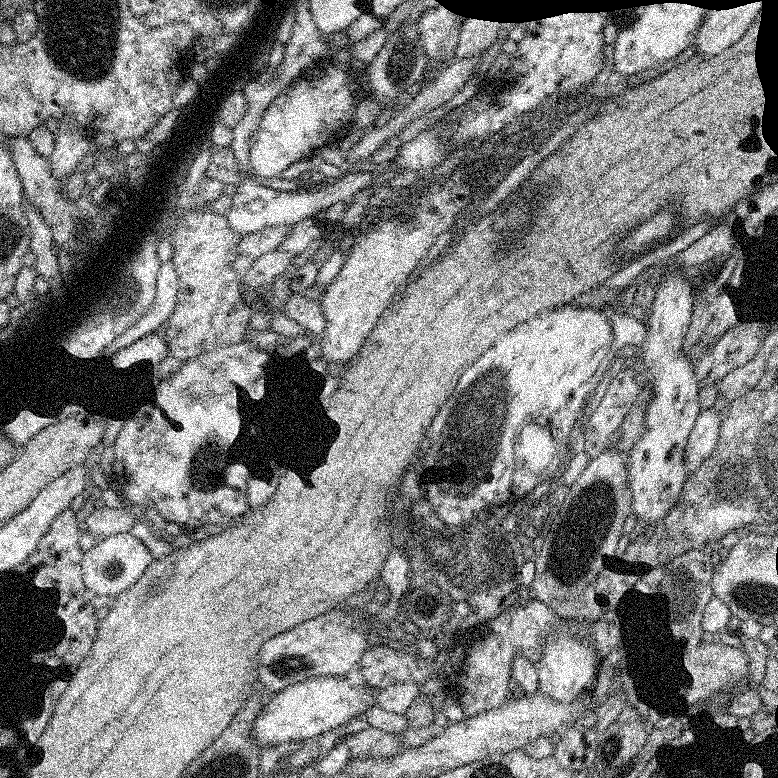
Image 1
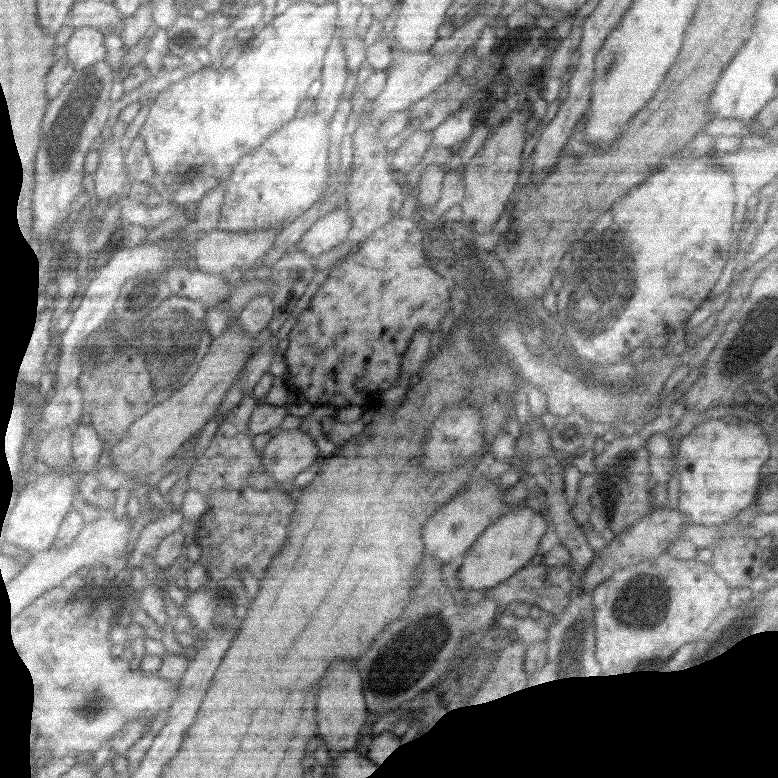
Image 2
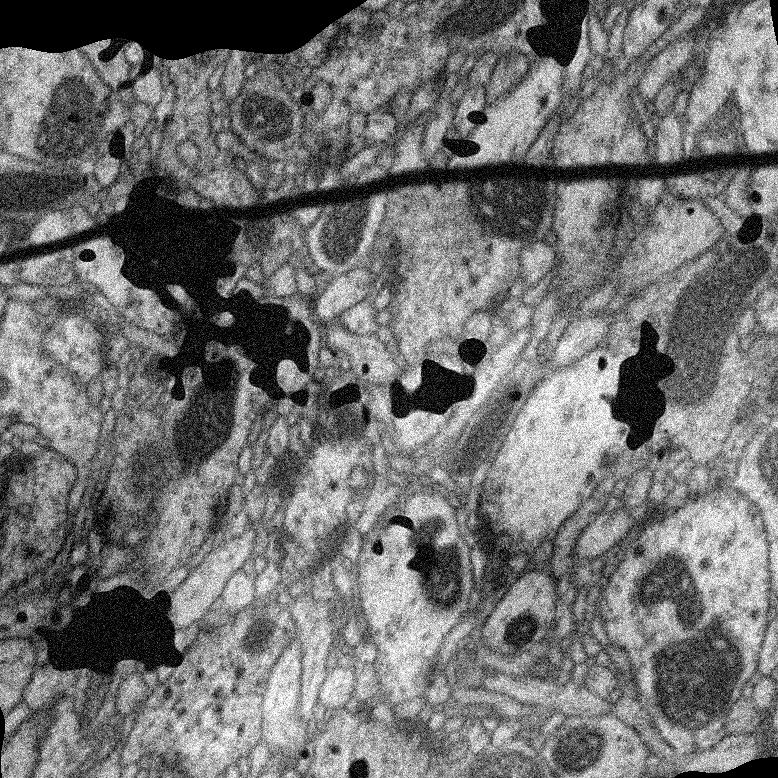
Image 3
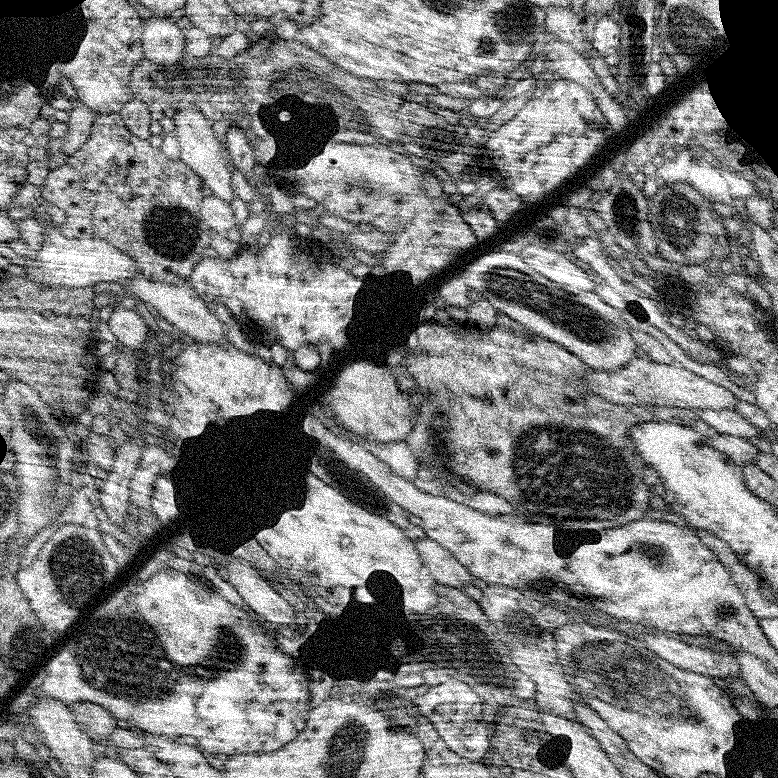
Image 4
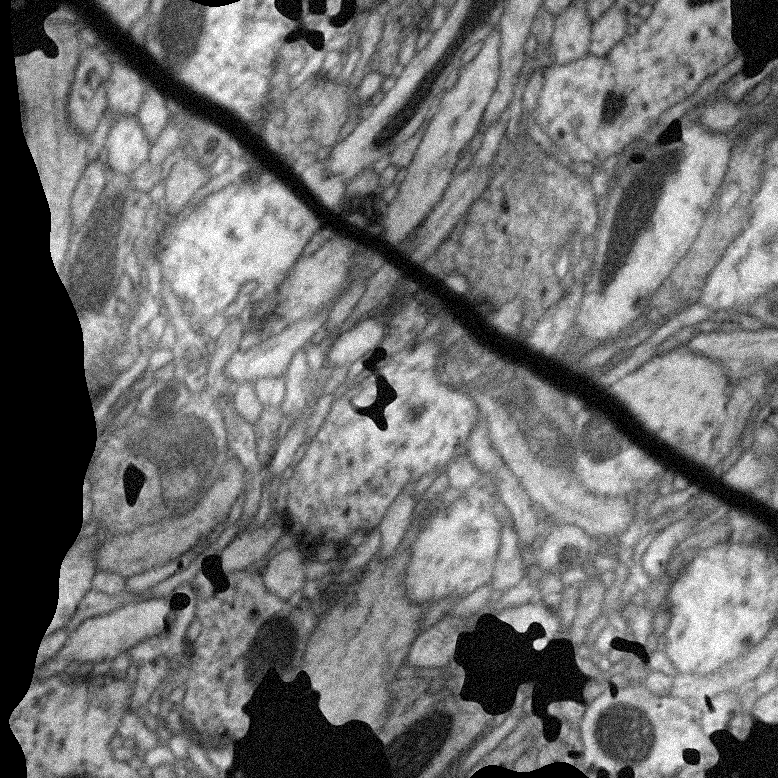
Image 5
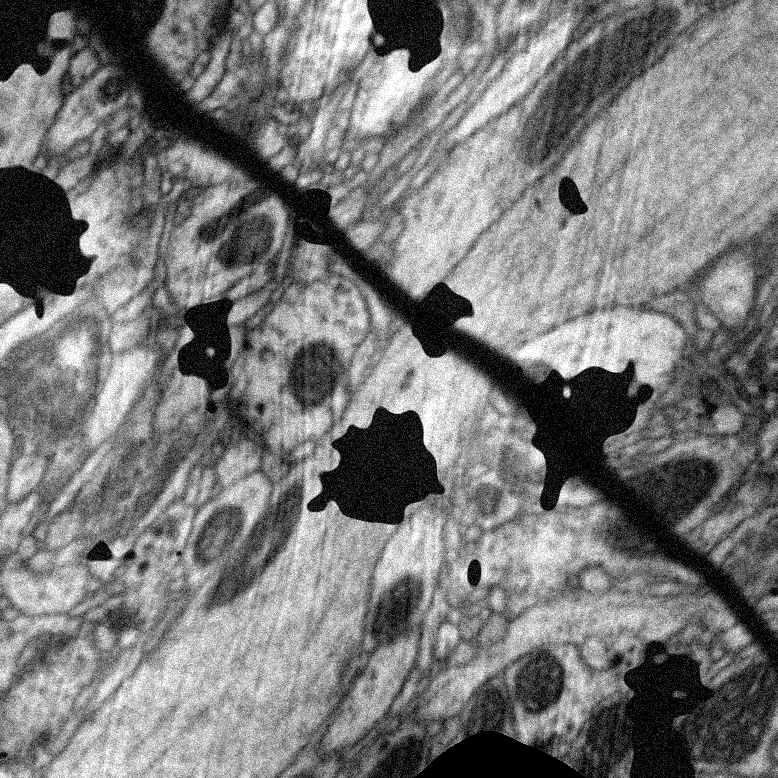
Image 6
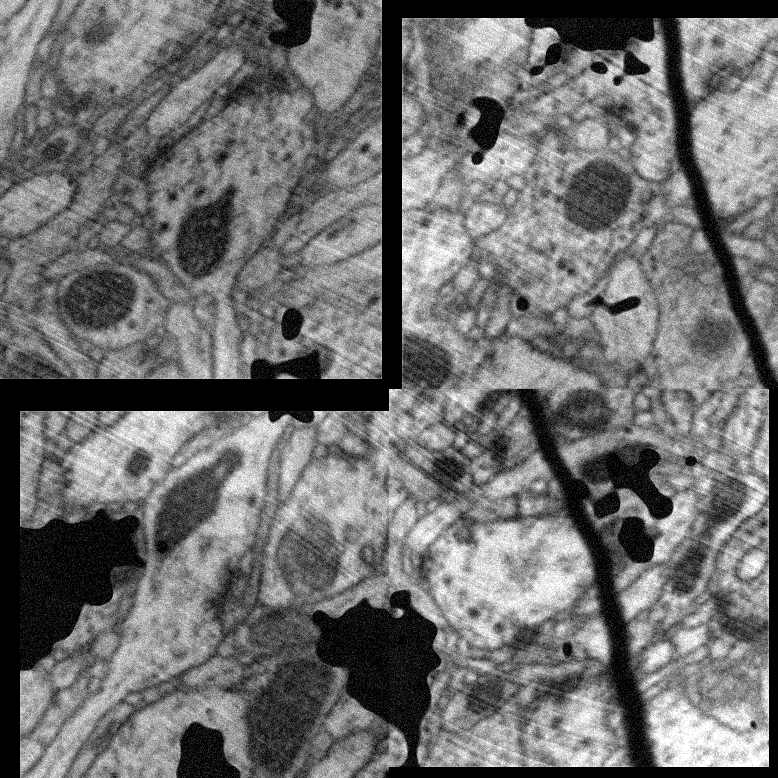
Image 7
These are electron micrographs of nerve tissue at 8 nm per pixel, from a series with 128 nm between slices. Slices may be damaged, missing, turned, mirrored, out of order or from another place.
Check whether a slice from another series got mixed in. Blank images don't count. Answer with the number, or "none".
none

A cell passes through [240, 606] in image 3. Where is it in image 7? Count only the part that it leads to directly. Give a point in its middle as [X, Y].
[593, 135]

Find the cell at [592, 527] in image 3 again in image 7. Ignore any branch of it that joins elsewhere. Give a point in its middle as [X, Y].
[176, 108]

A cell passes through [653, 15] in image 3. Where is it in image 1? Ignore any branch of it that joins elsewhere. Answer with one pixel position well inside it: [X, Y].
[667, 25]

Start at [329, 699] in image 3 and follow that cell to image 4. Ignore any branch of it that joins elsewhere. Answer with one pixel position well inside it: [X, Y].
[129, 329]

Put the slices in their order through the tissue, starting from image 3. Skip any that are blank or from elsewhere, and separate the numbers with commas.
3, 4, 7, 5, 2, 1, 6

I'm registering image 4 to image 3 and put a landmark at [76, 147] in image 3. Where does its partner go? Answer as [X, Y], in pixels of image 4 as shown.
[665, 43]

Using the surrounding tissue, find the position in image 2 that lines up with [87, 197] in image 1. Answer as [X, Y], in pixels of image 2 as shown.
[171, 37]

